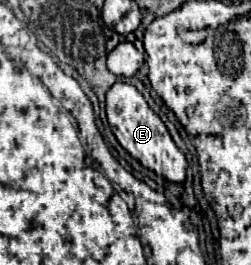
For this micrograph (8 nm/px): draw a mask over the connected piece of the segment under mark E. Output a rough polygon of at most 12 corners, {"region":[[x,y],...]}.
{"region":[[126,82],[106,94],[116,140],[170,182],[184,154],[144,96]]}

